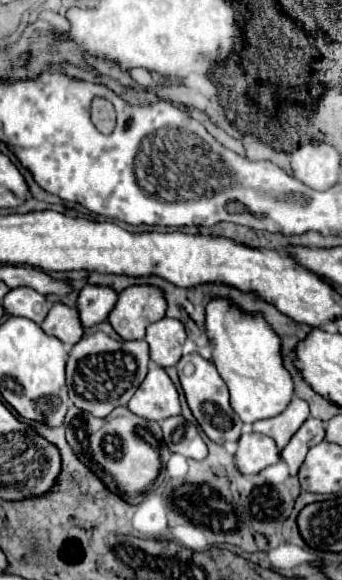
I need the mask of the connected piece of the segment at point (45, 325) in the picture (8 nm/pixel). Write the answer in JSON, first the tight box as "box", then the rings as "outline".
{"box":[41,303,83,345],"outline":[[[55,303],[49,311],[49,315],[45,317],[45,321],[41,323],[41,329],[47,333],[47,335],[53,335],[57,337],[59,341],[63,341],[65,345],[75,345],[81,335],[83,335],[83,329],[81,329],[81,323],[79,323],[79,315],[77,315],[77,309],[73,307],[67,307],[63,303]]]}

